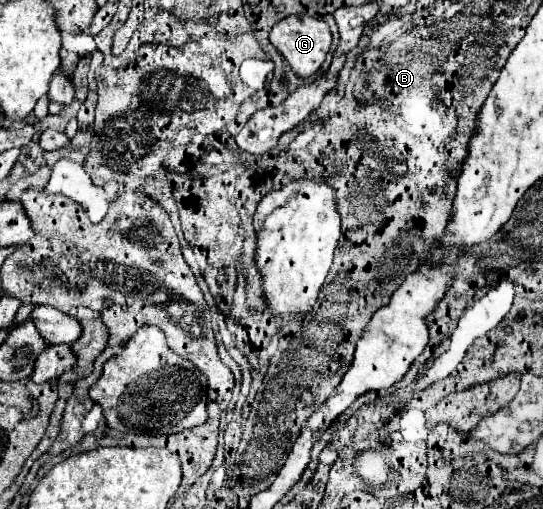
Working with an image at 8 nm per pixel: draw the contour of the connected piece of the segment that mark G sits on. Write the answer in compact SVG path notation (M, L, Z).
M287 16L281 22L277 22L271 30L271 44L281 52L281 56L289 62L293 72L301 78L307 78L319 70L319 66L325 62L325 56L331 46L331 32L329 26L315 16Z

